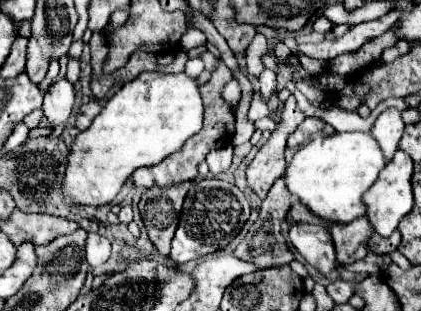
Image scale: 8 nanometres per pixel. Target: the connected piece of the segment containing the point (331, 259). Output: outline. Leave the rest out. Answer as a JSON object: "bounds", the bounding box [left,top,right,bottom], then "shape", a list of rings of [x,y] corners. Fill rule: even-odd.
{"bounds":[289,223,337,275],"shape":[[[295,223],[291,225],[289,235],[291,235],[291,243],[295,245],[297,253],[319,273],[327,275],[337,269],[333,239],[325,227]]]}

